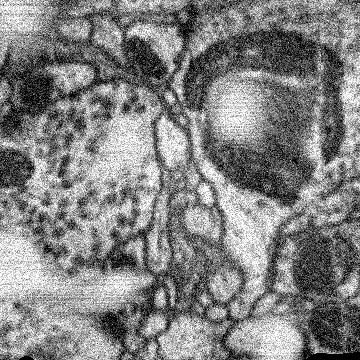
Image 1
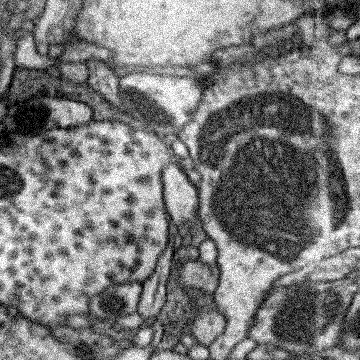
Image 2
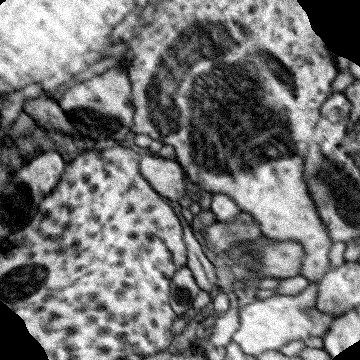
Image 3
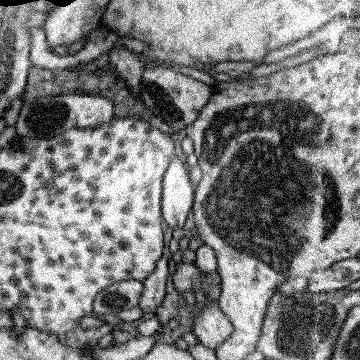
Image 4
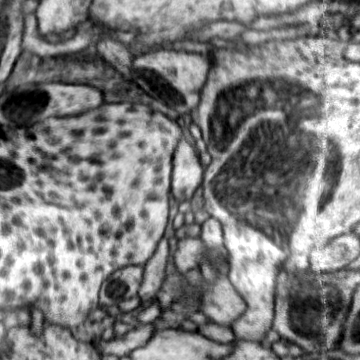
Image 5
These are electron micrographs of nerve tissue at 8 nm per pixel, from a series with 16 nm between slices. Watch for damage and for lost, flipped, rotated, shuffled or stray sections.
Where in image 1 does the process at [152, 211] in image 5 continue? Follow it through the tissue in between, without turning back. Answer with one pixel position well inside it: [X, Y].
[50, 194]

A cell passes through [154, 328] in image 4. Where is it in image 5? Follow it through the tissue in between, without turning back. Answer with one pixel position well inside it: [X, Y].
[150, 315]

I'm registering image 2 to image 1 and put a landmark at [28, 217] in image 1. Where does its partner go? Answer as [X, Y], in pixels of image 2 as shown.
[18, 234]

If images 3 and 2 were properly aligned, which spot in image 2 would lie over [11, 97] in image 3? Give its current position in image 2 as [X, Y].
[85, 44]

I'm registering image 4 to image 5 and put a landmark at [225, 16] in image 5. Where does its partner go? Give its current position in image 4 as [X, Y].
[232, 57]

